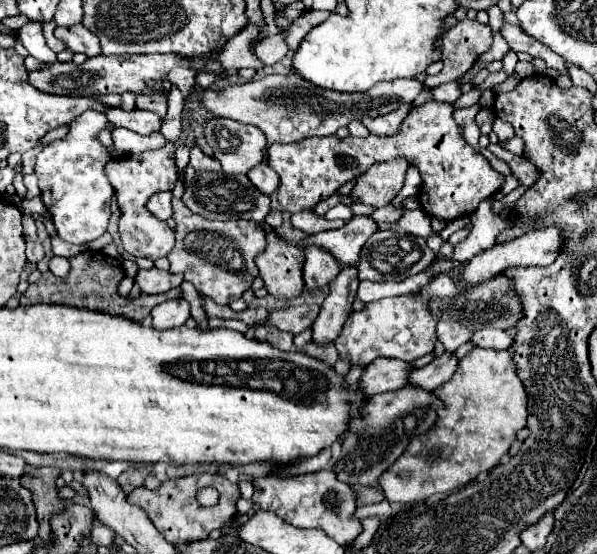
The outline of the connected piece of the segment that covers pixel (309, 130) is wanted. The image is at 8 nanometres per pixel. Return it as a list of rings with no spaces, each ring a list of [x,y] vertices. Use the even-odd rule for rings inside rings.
[[[269,74],[261,80],[227,86],[223,90],[203,90],[203,104],[215,116],[231,118],[243,124],[253,124],[261,128],[267,136],[269,144],[275,142],[295,142],[309,136],[333,136],[341,126],[347,126],[351,120],[361,120],[365,116],[379,116],[397,110],[405,102],[413,102],[417,94],[423,90],[423,82],[419,80],[395,80],[381,84],[381,98],[367,94],[343,94],[333,90],[323,90],[311,86],[303,78],[291,74],[279,76]]]

